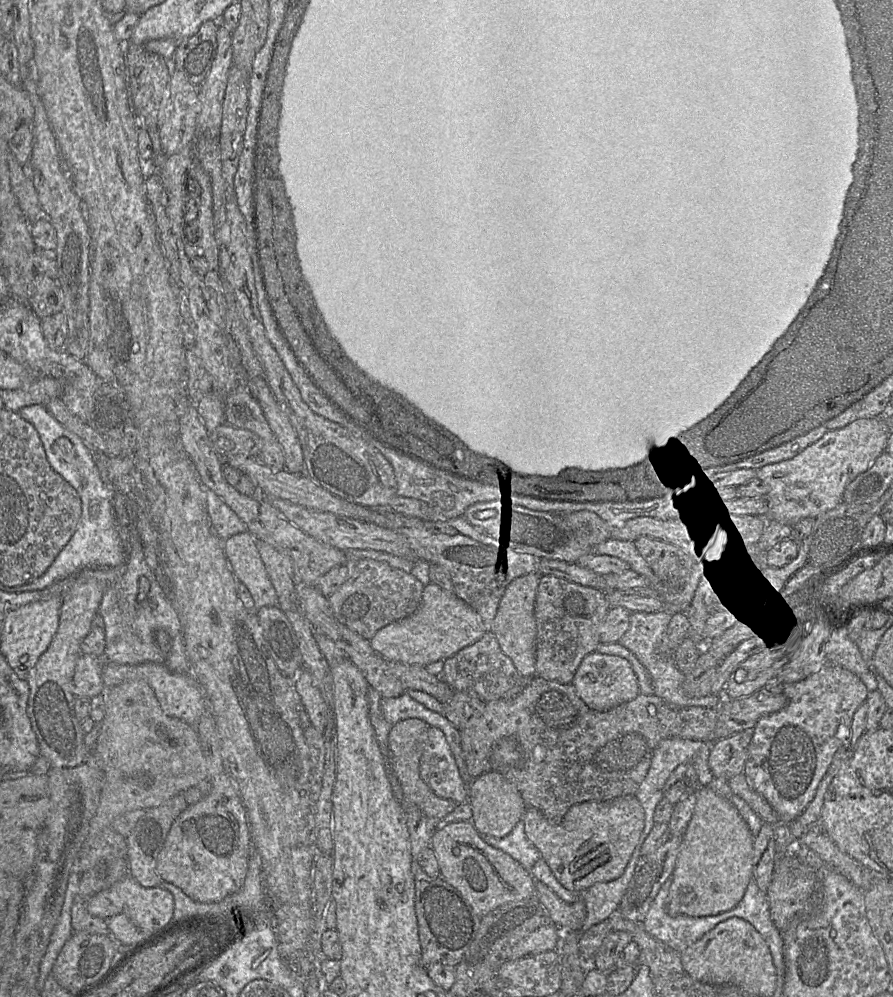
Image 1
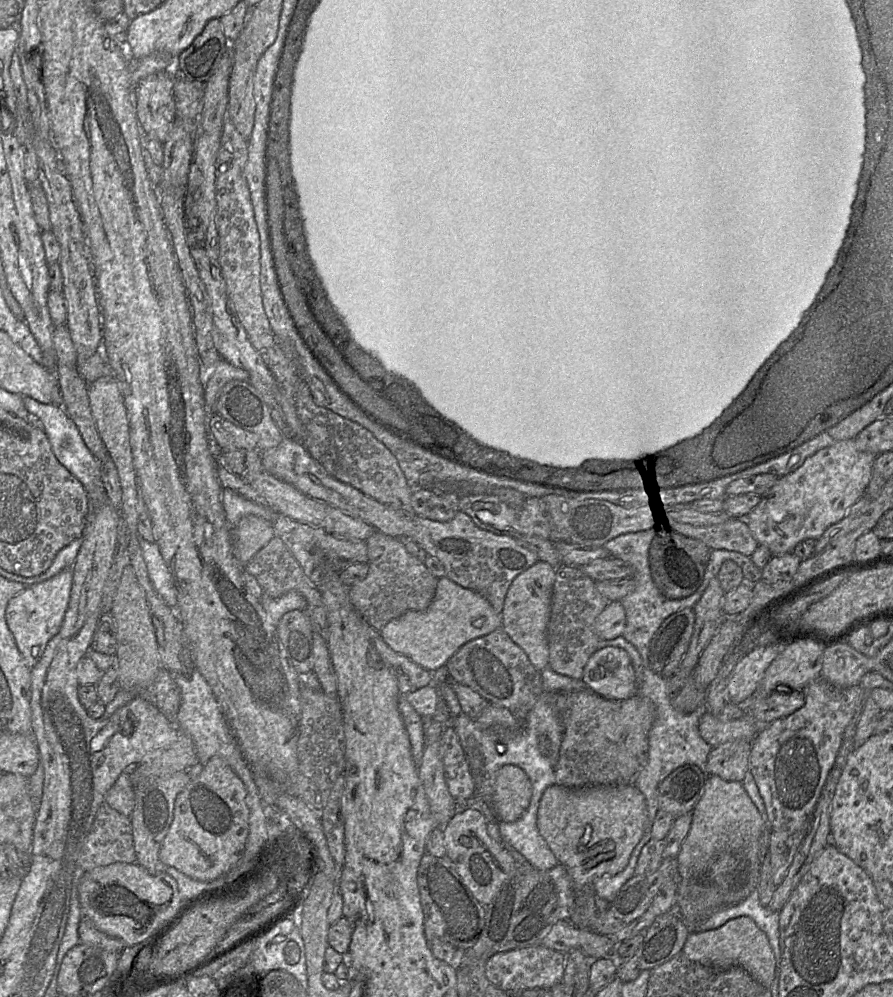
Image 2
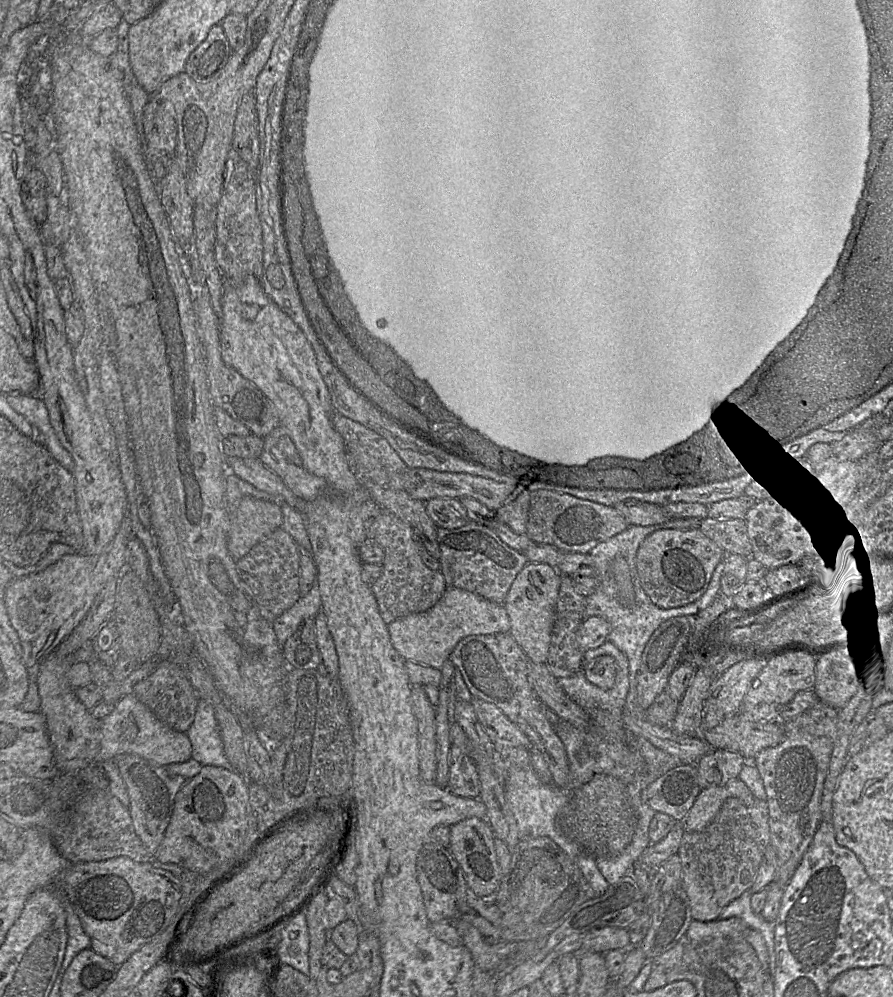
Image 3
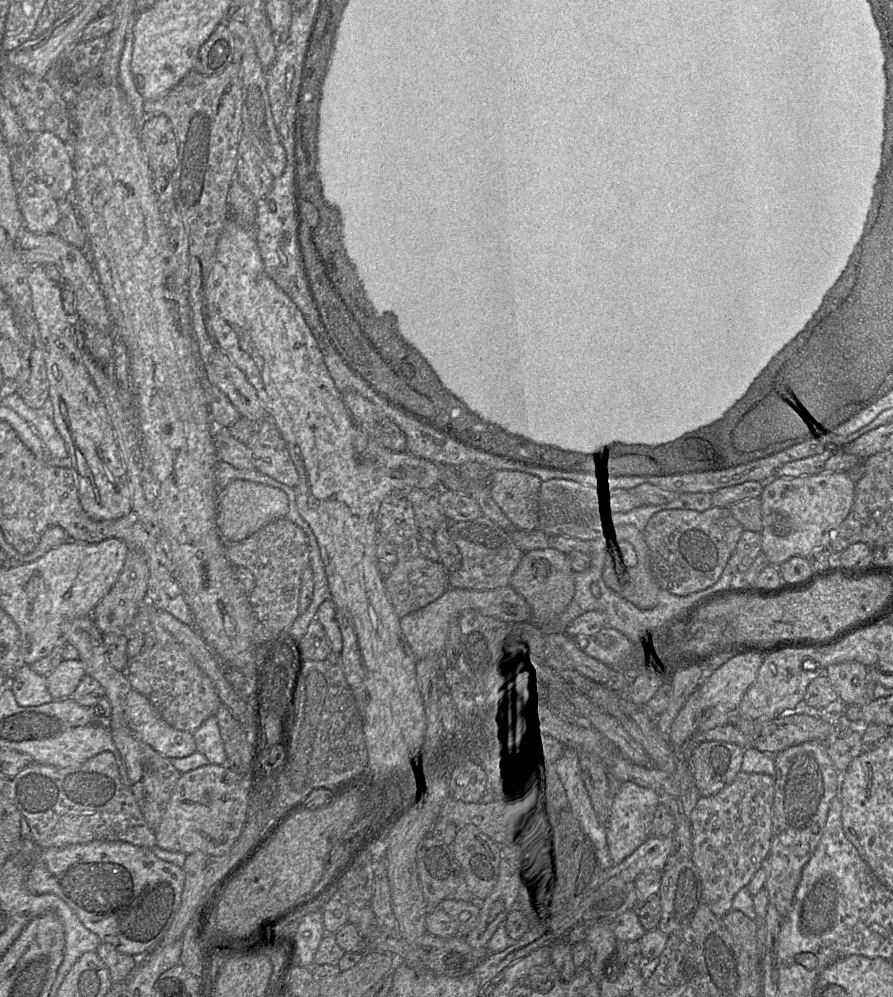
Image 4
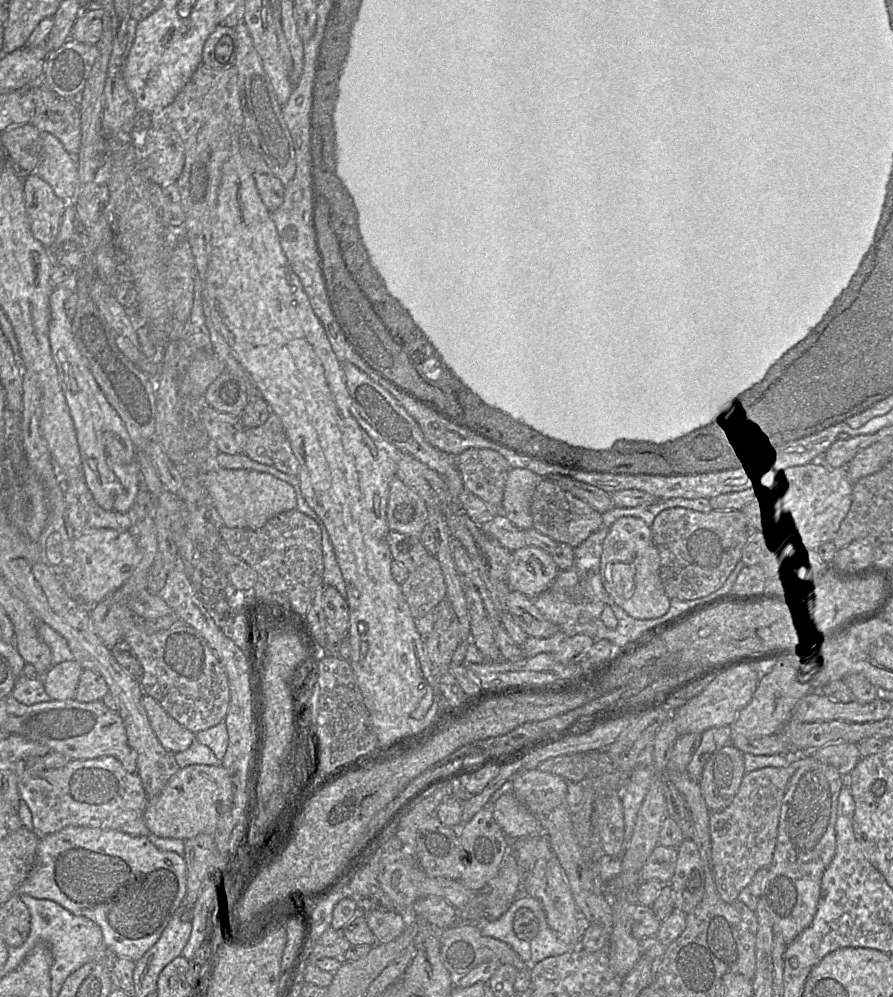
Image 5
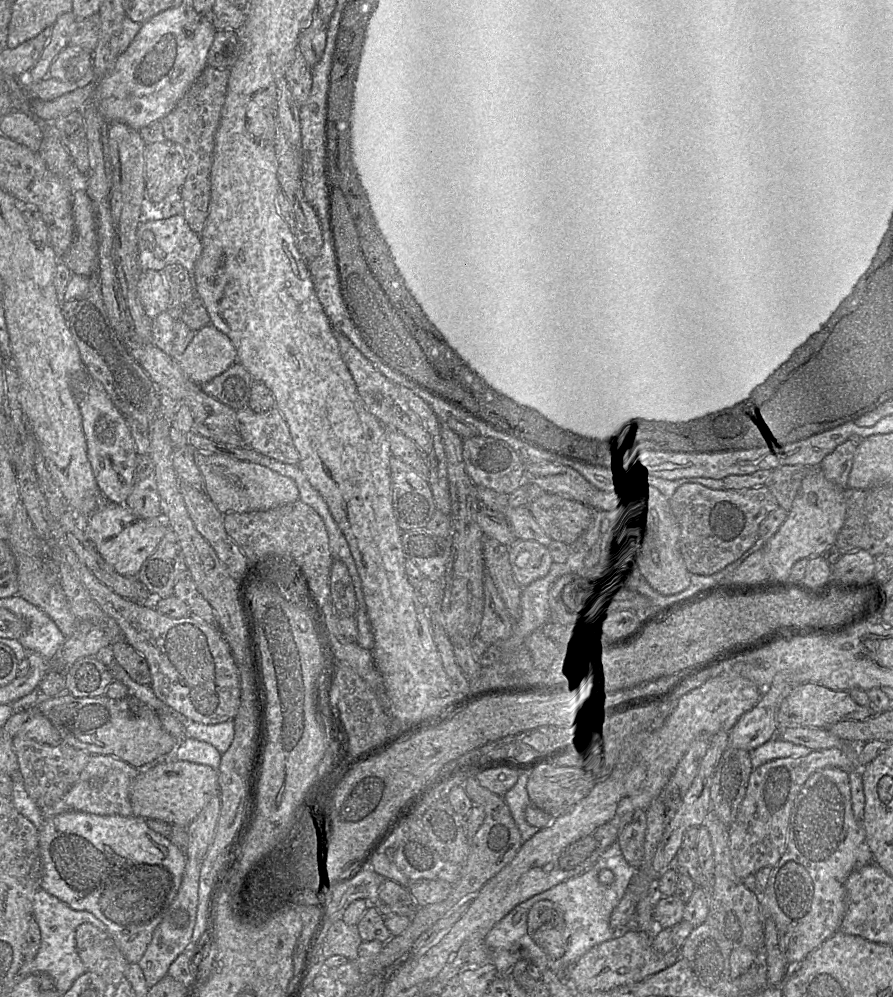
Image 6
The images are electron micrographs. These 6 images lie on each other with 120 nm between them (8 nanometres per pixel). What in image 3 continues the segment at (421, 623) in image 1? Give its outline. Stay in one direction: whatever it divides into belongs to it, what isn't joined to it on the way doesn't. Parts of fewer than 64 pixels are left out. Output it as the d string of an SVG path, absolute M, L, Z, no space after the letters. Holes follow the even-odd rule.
M447 587L432 609L398 619L388 625L388 631L393 647L406 662L440 670L461 639L471 635L506 634L510 624L502 605L462 589Z

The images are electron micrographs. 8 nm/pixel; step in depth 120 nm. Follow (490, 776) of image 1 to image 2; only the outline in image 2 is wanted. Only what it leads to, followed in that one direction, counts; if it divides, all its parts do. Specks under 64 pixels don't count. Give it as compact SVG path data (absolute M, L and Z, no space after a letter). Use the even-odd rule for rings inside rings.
M503 766L496 775L490 800L495 821L518 820L529 807L531 797L532 786L525 772L516 766Z

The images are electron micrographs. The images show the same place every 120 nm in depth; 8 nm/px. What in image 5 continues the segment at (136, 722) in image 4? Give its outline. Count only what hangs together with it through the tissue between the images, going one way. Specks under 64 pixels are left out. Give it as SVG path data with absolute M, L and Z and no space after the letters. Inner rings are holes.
M143 694L142 705L147 713L149 723L161 745L178 753L190 747L195 734L172 718L150 695Z

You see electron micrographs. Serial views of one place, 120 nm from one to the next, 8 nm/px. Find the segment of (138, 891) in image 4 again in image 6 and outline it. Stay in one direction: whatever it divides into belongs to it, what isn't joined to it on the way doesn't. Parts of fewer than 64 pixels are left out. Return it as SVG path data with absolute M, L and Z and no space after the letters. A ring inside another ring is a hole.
M68 811L58 814L50 819L45 819L44 826L39 830L39 844L43 862L43 877L41 888L67 903L77 911L92 913L106 926L106 931L112 937L115 944L128 963L138 963L151 942L155 928L161 923L170 904L175 899L182 882L183 872L186 865L186 855L181 852L171 841L161 834L153 831L142 817L120 815L101 816L80 811Z

